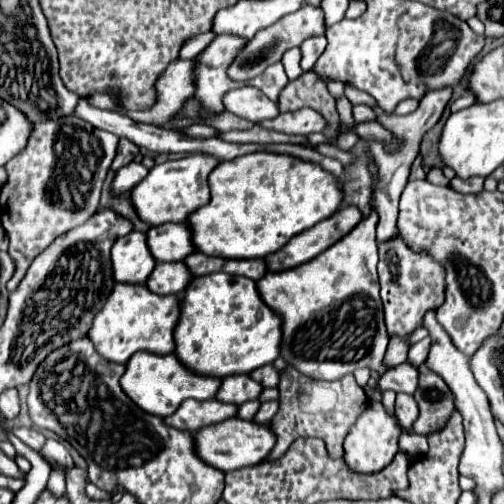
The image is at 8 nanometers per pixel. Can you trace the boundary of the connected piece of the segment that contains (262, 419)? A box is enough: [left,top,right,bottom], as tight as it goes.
[253,400,277,424]

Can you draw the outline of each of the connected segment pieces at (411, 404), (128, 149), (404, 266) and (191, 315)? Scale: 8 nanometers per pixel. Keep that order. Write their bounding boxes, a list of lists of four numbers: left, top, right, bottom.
[[395,394,417,430],[111,140,141,172],[377,236,443,338],[173,274,281,378]]

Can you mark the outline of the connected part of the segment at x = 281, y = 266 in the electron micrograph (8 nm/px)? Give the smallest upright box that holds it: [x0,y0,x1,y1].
[265,206,361,272]

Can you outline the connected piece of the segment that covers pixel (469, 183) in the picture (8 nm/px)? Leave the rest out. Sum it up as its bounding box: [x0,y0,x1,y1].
[451,176,483,194]

